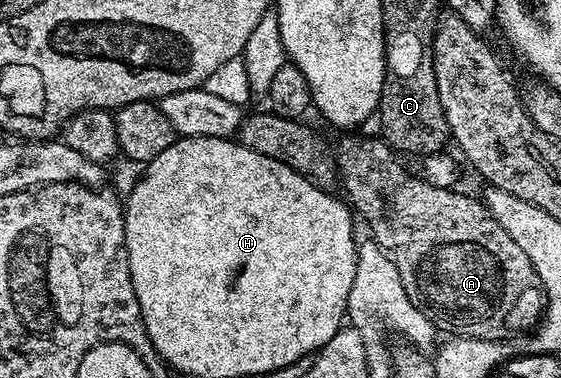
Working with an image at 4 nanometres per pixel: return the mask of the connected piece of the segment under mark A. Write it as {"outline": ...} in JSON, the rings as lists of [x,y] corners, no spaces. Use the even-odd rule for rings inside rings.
{"outline":[[[359,135],[340,136],[343,138],[336,145],[333,145],[337,177],[341,185],[343,181],[343,189],[347,192],[345,197],[350,208],[358,216],[360,213],[367,220],[367,225],[371,228],[370,236],[387,252],[393,267],[397,267],[397,275],[401,275],[401,283],[405,283],[405,295],[409,295],[409,303],[413,303],[413,307],[417,307],[417,311],[421,311],[421,315],[425,315],[425,319],[433,322],[440,334],[447,333],[443,335],[450,335],[452,338],[472,337],[478,341],[506,341],[516,335],[523,335],[534,330],[543,316],[545,290],[539,283],[539,276],[535,273],[533,263],[529,263],[529,255],[525,255],[525,251],[521,251],[521,247],[517,247],[517,243],[513,243],[513,239],[509,239],[509,231],[505,231],[505,227],[501,227],[501,223],[497,223],[497,219],[493,219],[493,215],[487,210],[486,204],[480,198],[478,201],[475,197],[466,197],[463,193],[454,193],[451,189],[442,189],[444,187],[442,184],[424,181],[422,176],[415,174],[414,177],[413,174],[406,173],[403,170],[402,163],[398,161],[400,158],[396,156],[382,136],[374,135],[375,137],[363,138],[355,136]]]}

